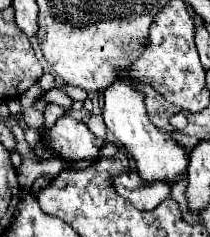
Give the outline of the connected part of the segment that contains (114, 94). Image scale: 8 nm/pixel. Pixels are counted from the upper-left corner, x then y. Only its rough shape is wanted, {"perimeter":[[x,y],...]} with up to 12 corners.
{"perimeter":[[117,79],[103,119],[143,181],[173,185],[191,149],[157,129]]}

